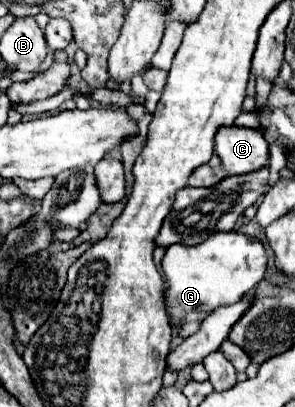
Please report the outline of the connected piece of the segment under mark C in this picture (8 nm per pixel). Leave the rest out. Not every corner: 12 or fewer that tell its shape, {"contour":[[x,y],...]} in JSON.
{"contour":[[244,127],[216,133],[216,155],[230,175],[268,165],[264,133]]}

